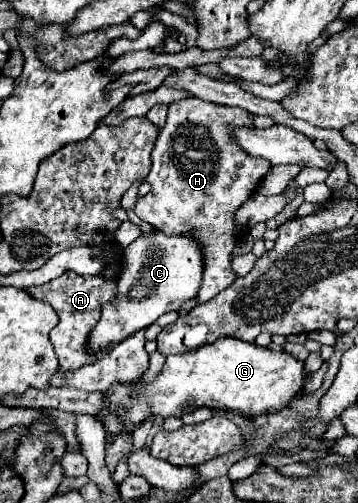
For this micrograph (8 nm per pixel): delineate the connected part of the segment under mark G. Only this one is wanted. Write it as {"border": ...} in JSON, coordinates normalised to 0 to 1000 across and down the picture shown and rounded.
{"border":[[[623,670],[606,674],[589,686],[567,686],[556,694],[506,702],[506,706],[472,706],[455,734],[439,742],[439,750],[416,761],[377,765],[377,761],[321,761],[288,781],[288,821],[282,821],[282,841],[293,857],[310,865],[355,865],[372,861],[383,849],[399,845],[411,829],[511,829],[556,809],[584,809],[584,813],[640,813],[656,817],[679,829],[712,829],[729,821],[768,821],[785,809],[796,809],[824,785],[841,781],[846,765],[858,757],[846,722],[824,718],[813,706],[791,698],[751,698],[740,690],[723,690],[712,682],[673,682],[656,670]]]}

